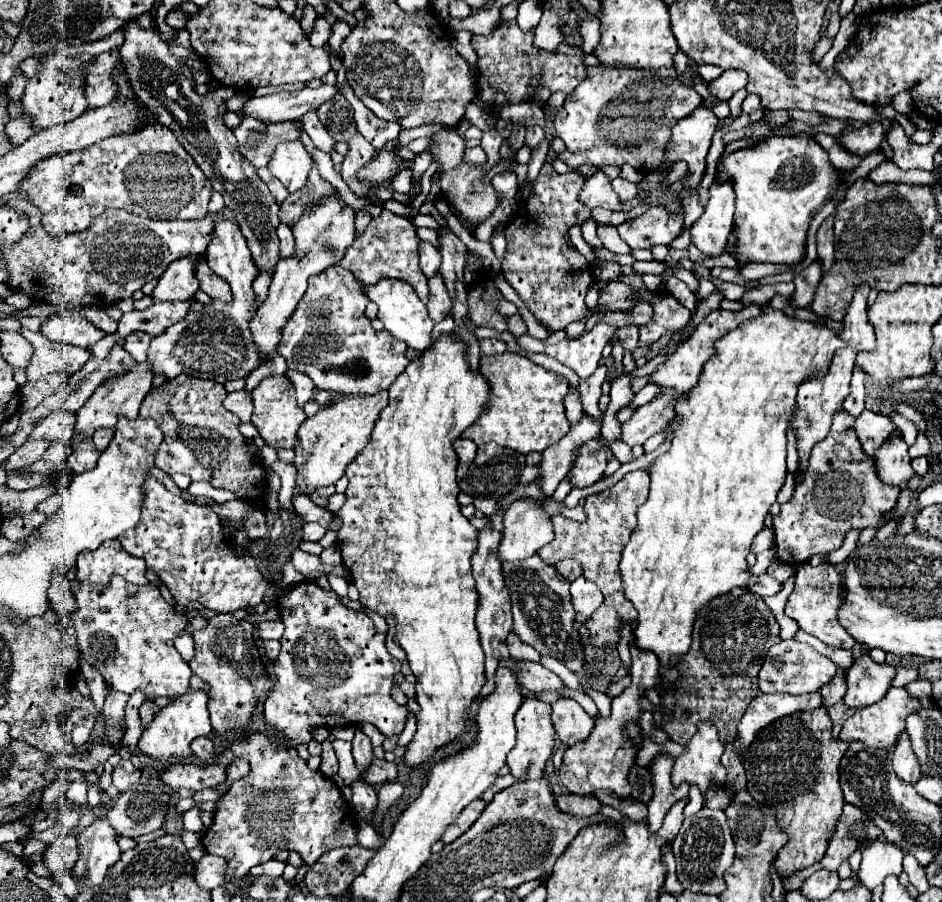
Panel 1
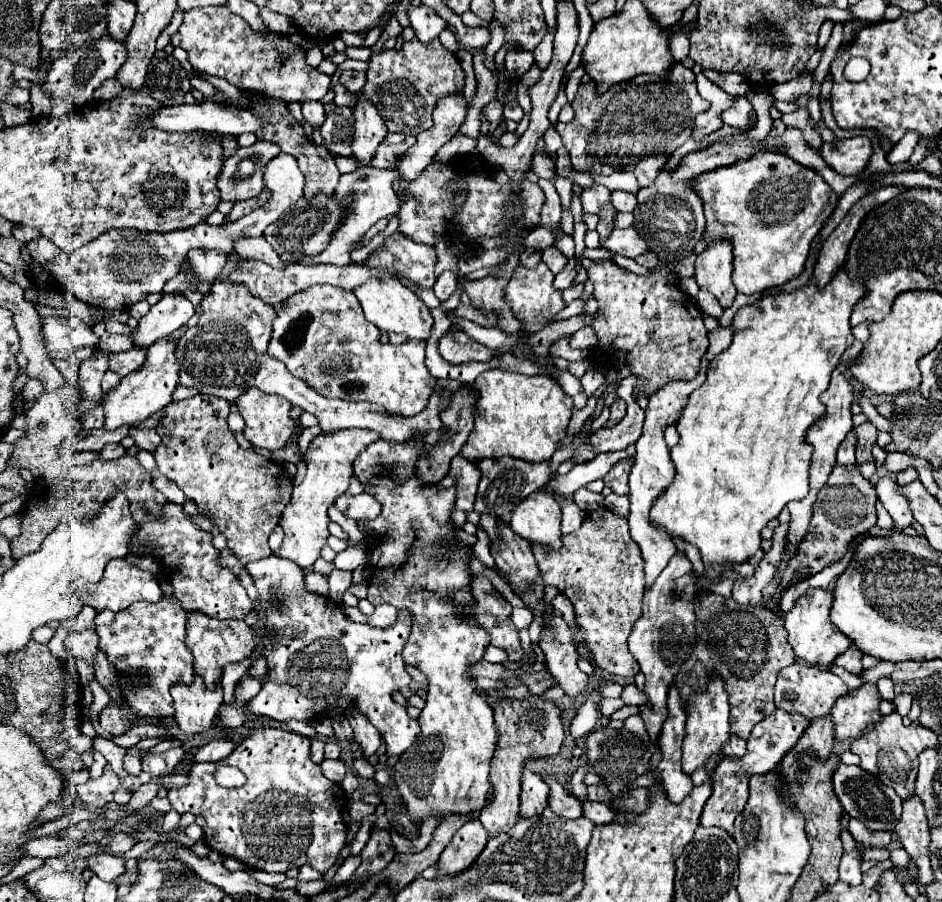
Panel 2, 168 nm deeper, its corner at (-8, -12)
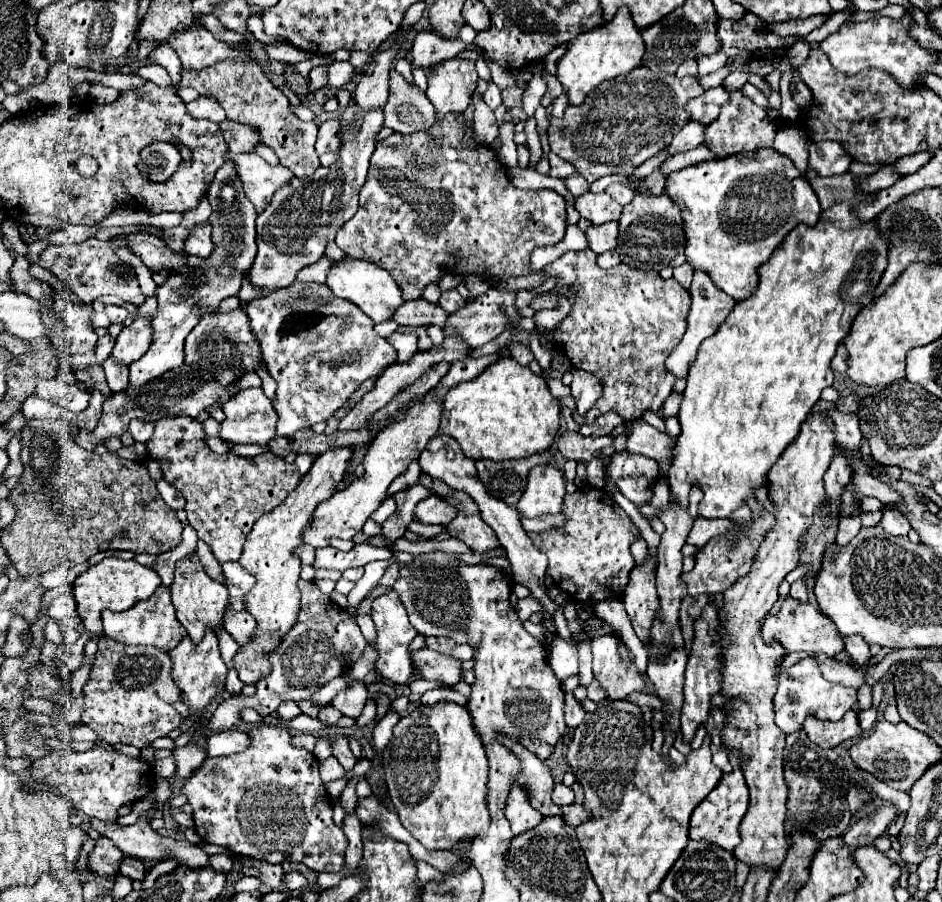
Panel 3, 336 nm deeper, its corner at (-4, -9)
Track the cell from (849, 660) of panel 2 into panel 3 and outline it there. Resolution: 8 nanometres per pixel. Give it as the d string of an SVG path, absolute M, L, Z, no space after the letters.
M860 635L844 637L844 647L858 665L864 665L870 659L870 647L868 643L864 643L864 639L860 639Z

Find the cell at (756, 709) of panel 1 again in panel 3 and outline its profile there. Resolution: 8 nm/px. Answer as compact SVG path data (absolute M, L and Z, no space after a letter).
M730 757L730 763L734 771L730 775L724 775L718 787L708 793L708 799L704 799L700 807L696 807L696 811L692 813L690 831L688 831L690 839L704 839L706 843L724 847L726 851L734 851L734 847L740 843L738 825L740 825L740 819L746 815L746 807L748 807L748 785L744 783L744 775L738 765L738 759Z

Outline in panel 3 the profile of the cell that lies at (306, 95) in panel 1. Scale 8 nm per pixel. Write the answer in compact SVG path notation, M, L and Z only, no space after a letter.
M198 97L194 101L190 101L186 105L188 113L196 119L208 119L214 123L222 123L226 119L224 109L220 107L220 103L216 103L216 99L208 99L208 97Z

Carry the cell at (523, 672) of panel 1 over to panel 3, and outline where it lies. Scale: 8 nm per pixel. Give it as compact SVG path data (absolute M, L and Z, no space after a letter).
M420 649L412 653L412 663L418 667L420 675L424 679L438 679L444 681L446 685L454 685L462 677L462 663L448 657L440 655L432 649Z

